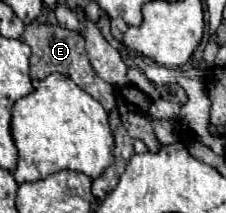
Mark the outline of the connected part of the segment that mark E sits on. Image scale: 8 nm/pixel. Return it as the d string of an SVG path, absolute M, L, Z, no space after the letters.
M31 22L25 26L25 34L21 36L21 40L25 44L31 46L31 78L45 78L53 72L65 74L69 76L79 88L83 88L87 94L91 94L95 100L99 100L107 110L111 110L111 106L115 106L115 102L109 102L109 96L113 94L113 86L107 84L105 80L99 80L99 76L95 76L89 60L87 60L87 52L85 52L85 44L83 44L83 36L71 30L65 30L61 26L53 26L53 24L41 24L41 22Z

